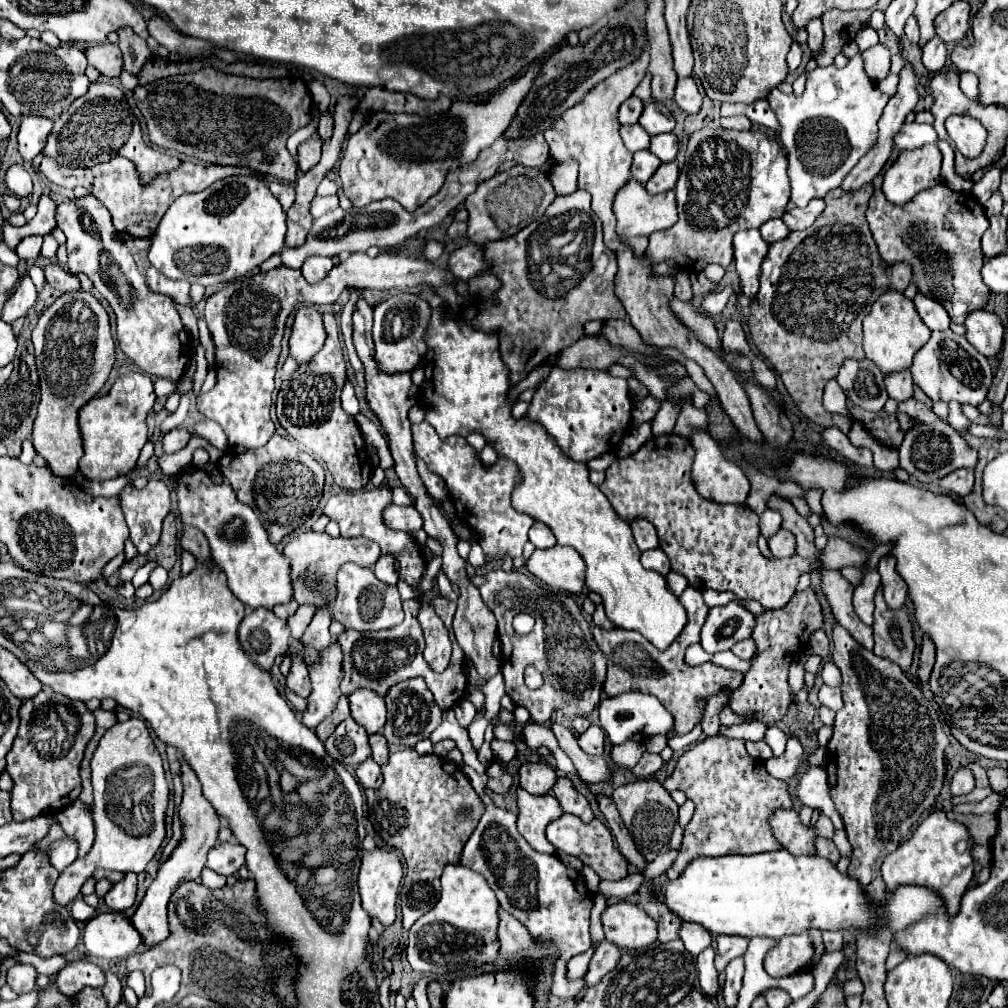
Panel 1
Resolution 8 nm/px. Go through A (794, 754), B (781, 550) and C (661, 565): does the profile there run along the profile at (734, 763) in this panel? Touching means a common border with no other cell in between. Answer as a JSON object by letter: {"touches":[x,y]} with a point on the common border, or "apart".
{"A":{"touches":[771,775]},"B":"apart","C":"apart"}

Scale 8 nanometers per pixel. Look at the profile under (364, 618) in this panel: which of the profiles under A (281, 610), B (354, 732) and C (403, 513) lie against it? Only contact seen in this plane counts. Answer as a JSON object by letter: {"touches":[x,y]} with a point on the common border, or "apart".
{"A":"apart","B":"apart","C":"apart"}

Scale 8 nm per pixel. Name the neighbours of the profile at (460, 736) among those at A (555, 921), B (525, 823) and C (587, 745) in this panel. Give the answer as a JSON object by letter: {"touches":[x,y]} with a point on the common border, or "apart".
{"A":{"touches":[474,769]},"B":"apart","C":"apart"}

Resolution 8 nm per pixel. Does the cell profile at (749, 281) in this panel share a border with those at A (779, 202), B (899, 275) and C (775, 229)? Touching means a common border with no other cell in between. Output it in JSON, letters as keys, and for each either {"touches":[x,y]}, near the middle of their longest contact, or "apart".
{"A":{"touches":[734,236]},"B":{"touches":[759,272]},"C":{"touches":[762,237]}}

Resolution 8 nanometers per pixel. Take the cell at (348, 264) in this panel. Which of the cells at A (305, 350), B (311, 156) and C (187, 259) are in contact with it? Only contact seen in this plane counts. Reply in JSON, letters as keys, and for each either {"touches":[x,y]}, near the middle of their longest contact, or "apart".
{"A":{"touches":[307,305]},"B":"apart","C":{"touches":[243,277]}}

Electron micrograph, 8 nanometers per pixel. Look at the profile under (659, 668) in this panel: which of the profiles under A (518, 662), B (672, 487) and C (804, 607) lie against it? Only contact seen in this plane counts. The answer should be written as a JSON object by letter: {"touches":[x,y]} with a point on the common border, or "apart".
{"A":{"touches":[603,654]},"B":{"touches":[695,588]},"C":{"touches":[739,685]}}

